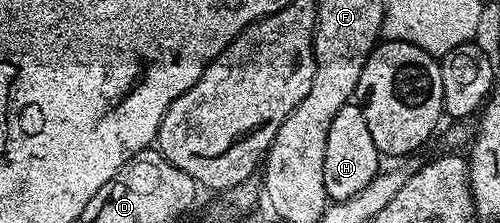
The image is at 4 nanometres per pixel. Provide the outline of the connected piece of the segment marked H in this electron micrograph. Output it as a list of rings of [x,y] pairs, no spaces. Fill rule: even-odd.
[[[357,103],[346,104],[336,118],[332,118],[332,127],[328,129],[328,147],[324,149],[324,190],[331,201],[342,201],[352,198],[364,190],[374,176],[380,172],[380,153],[376,142],[372,142],[372,133],[368,131],[368,122],[364,122],[364,114]]]

